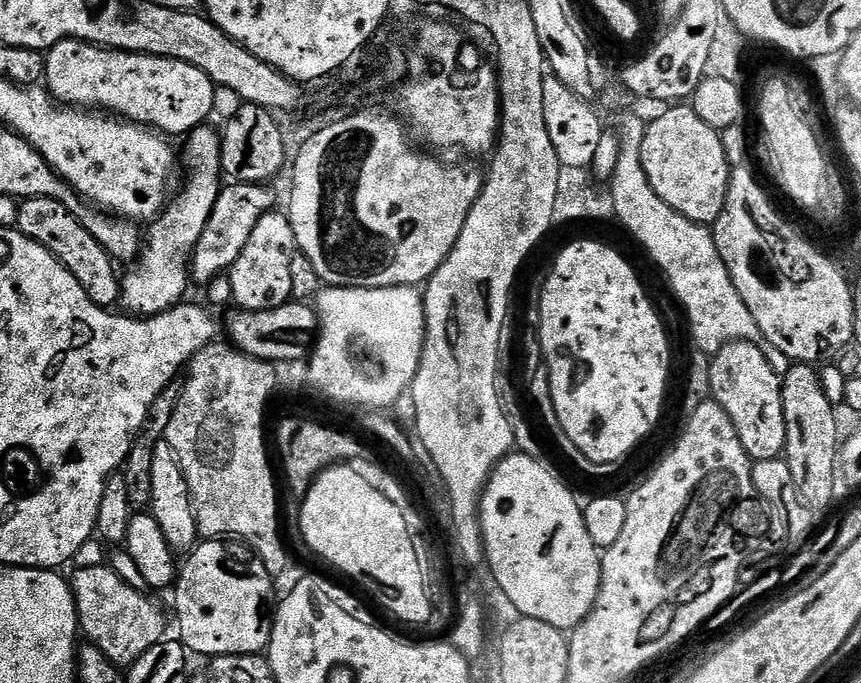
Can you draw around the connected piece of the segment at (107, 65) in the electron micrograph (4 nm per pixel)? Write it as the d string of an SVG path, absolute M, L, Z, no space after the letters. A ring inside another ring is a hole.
M59 40L46 52L46 87L53 100L64 106L85 110L103 110L108 114L146 124L169 137L183 137L205 123L213 115L214 94L217 85L202 70L181 60L161 56L142 56L139 52L118 52L115 48L101 48L98 44L85 44L83 40Z

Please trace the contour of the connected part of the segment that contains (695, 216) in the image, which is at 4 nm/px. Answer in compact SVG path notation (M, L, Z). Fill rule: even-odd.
M668 106L656 121L649 123L642 140L641 160L642 168L646 172L650 186L662 201L666 202L680 215L694 223L711 226L716 223L718 214L722 214L722 206L726 202L726 190L730 169L726 162L726 154L722 150L720 132L706 126L702 118L691 106Z

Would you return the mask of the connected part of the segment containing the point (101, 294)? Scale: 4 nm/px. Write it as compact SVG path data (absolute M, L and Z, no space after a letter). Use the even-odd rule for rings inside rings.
M35 196L29 200L20 200L19 205L16 223L18 231L54 254L54 258L58 258L58 262L62 262L62 266L66 266L66 270L78 278L90 302L99 308L115 309L120 304L122 276L119 271L116 273L117 261L96 241L94 234L90 234L90 230L86 230L86 226L82 226L82 222L78 222L78 218L54 198Z

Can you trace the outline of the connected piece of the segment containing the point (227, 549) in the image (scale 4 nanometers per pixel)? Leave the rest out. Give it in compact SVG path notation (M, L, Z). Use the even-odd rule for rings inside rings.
M223 539L204 540L197 543L191 552L187 553L185 564L181 563L178 568L178 575L174 583L174 591L176 590L176 624L180 627L178 639L189 653L197 652L200 656L208 656L207 658L215 658L225 656L226 654L250 654L251 656L263 653L270 642L270 634L272 633L272 617L274 615L274 599L272 600L272 584L274 577L266 570L266 566L260 561L260 557L253 554L247 547L241 546L239 543L225 542Z

